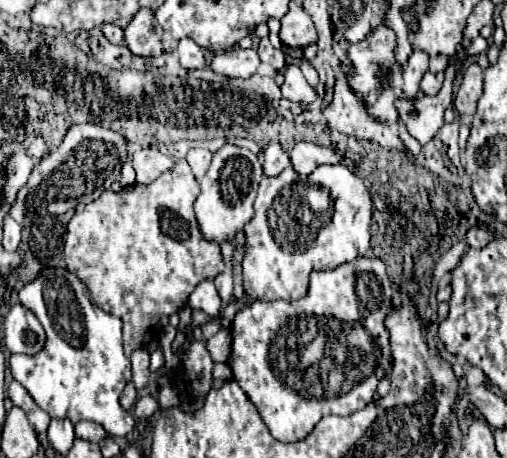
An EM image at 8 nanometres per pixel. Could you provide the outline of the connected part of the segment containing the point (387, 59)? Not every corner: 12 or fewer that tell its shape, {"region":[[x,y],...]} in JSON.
{"region":[[379,23],[349,45],[349,83],[367,97],[381,87],[381,65],[393,63],[395,33]]}

